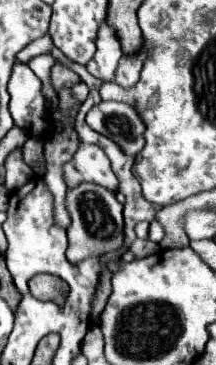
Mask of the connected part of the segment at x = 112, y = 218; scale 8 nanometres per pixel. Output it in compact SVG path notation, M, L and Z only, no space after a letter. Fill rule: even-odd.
M80 183L66 193L66 211L70 215L68 239L70 247L66 251L68 261L78 263L90 255L106 255L124 245L124 219L122 203L116 201L116 193L100 187L96 183Z

